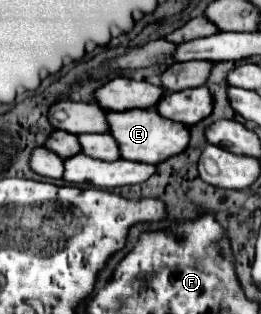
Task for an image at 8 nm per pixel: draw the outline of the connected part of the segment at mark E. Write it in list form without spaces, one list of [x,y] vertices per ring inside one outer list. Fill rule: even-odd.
[[[136,108],[136,110],[126,110],[126,112],[108,112],[108,124],[110,124],[110,134],[118,140],[122,158],[134,160],[134,162],[146,162],[146,164],[156,166],[162,160],[168,160],[170,156],[176,156],[178,152],[184,152],[188,142],[190,142],[188,126],[160,116],[156,108],[150,108],[150,110]]]

